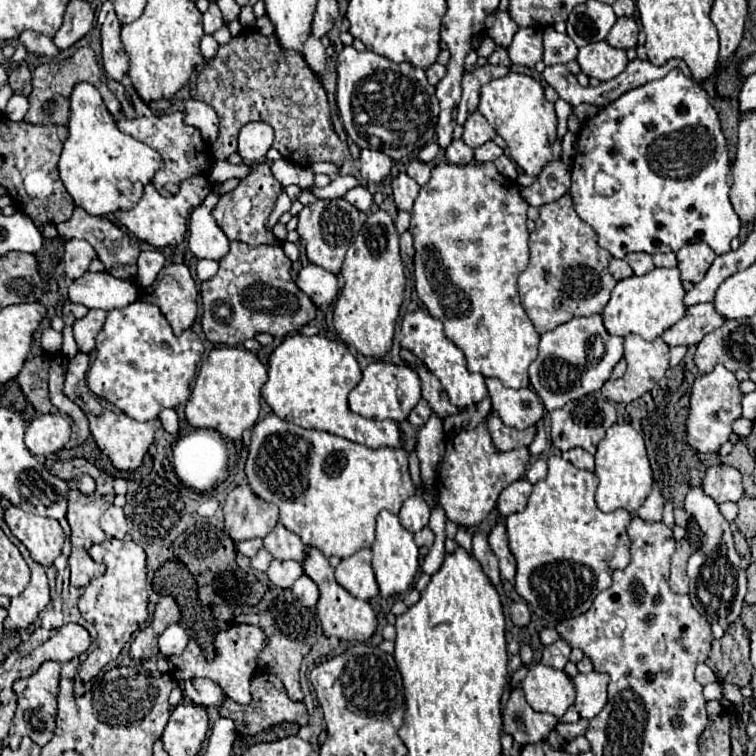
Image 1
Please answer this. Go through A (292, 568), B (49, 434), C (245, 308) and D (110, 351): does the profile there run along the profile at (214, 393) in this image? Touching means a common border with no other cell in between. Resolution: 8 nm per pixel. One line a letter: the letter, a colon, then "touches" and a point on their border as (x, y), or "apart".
A: apart
B: apart
C: touches (226, 345)
D: touches (194, 377)

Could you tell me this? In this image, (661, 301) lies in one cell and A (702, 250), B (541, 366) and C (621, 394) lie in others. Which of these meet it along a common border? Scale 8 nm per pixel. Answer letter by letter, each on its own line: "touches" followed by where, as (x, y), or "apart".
A: touches (679, 274)
B: touches (607, 330)
C: touches (642, 336)

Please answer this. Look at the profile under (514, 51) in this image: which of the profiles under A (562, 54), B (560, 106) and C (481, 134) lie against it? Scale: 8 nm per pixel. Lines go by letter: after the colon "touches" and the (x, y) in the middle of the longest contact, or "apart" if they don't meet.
A: touches (542, 44)
B: apart
C: apart

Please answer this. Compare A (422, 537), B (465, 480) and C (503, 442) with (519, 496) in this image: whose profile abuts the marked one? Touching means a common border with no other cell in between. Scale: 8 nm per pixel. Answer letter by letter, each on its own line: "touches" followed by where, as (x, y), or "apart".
A: apart
B: touches (504, 488)
C: apart

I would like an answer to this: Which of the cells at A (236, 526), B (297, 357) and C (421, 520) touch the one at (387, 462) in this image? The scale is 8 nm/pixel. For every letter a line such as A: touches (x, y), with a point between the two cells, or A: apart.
A: touches (264, 499)
B: touches (332, 433)
C: touches (405, 500)

